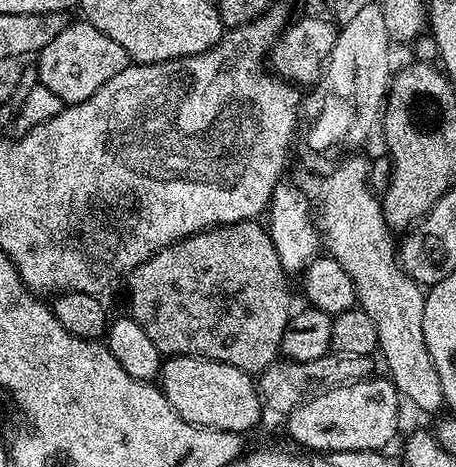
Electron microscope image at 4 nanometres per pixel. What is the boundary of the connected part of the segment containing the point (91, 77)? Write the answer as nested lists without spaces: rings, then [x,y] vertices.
[[[84,20],[70,21],[69,26],[63,28],[63,32],[59,32],[59,36],[55,36],[55,40],[51,40],[51,44],[47,44],[47,48],[43,48],[35,58],[39,82],[55,92],[64,104],[82,102],[87,100],[87,96],[95,96],[111,76],[119,76],[119,72],[130,64],[127,52],[123,52],[111,36],[99,32],[99,28]]]

